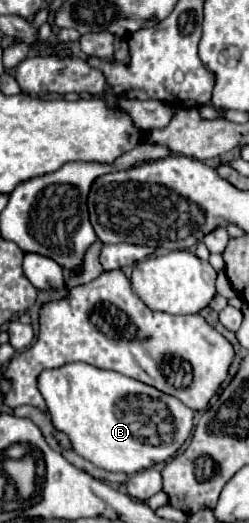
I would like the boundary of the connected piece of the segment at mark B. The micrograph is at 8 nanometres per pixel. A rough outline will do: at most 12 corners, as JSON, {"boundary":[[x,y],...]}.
{"boundary":[[87,363],[37,385],[81,457],[131,475],[193,429],[179,399]]}

